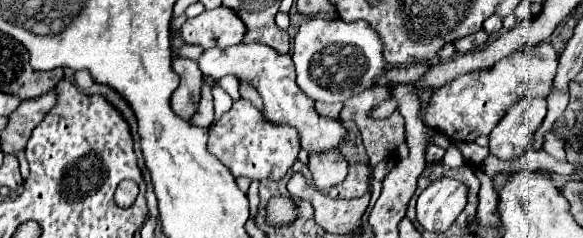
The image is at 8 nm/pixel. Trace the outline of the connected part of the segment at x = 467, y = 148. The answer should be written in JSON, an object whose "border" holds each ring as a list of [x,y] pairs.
{"border":[[[450,142],[450,146],[458,148],[470,164],[478,164],[478,162],[484,162],[484,158],[488,156],[488,148],[482,148],[478,146],[476,142]]]}

